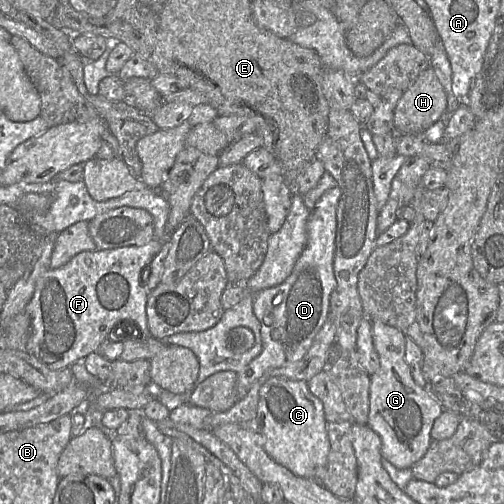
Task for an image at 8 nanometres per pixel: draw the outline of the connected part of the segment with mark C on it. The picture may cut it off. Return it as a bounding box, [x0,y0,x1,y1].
[257,377,330,482]

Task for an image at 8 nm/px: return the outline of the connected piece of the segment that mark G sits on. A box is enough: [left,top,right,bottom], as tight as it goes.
[368,320,444,469]

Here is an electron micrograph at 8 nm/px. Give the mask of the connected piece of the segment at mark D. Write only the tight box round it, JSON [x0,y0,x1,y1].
[237,186,340,399]

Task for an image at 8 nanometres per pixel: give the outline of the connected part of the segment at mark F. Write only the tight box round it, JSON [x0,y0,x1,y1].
[25,239,163,370]

